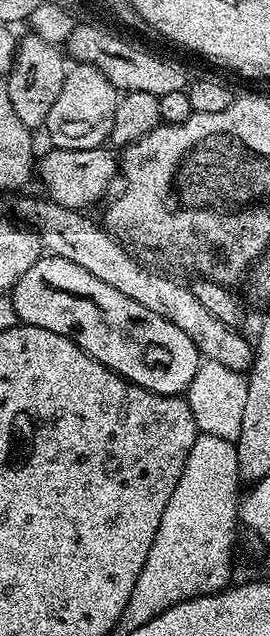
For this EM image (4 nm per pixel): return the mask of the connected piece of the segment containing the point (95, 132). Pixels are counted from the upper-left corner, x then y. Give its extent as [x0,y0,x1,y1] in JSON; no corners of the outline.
[43,63,119,150]

